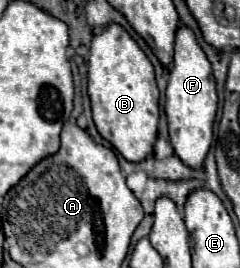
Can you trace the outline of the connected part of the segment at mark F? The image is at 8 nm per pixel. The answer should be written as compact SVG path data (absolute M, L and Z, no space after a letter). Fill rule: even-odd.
M180 25L174 41L174 61L170 65L170 79L166 87L166 117L170 129L170 143L174 153L186 161L190 167L202 167L204 157L212 143L212 125L218 109L216 81L212 75L212 65L206 59L206 53L198 45L194 31L186 25Z

